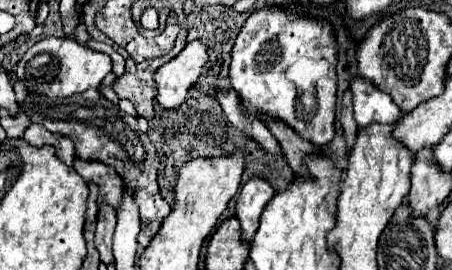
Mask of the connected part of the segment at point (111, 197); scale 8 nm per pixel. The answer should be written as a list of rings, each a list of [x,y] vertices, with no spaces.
[[[76,156],[74,170],[84,178],[84,182],[98,186],[100,190],[98,204],[108,204],[114,210],[120,206],[122,196],[124,196],[124,180],[114,168],[102,162],[90,162],[90,160],[82,160]]]

